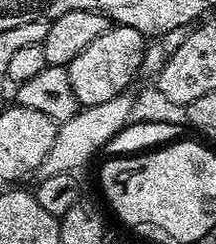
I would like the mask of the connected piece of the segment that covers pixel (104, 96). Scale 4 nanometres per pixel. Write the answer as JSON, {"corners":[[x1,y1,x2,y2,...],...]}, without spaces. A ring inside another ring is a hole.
{"corners":[[112,24,105,35,97,35,77,59,66,66,69,87,78,99,80,106,86,107,97,103,109,103,117,95,128,92,132,87,131,80,140,76,143,68,143,51,145,38,141,31,133,31,133,27]]}

